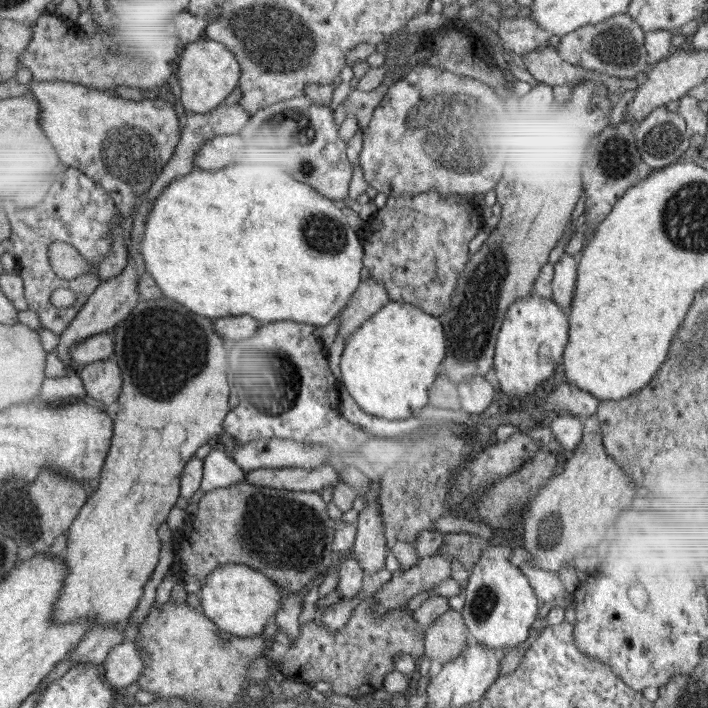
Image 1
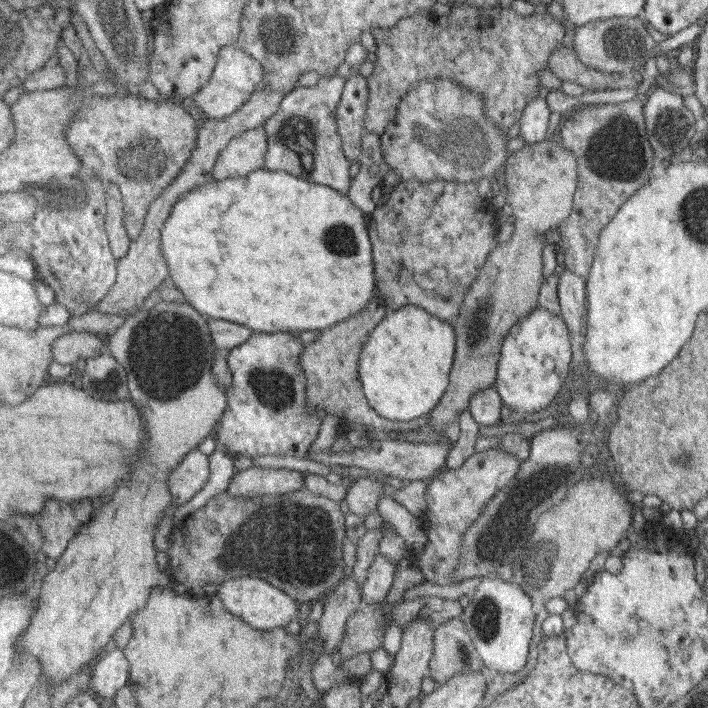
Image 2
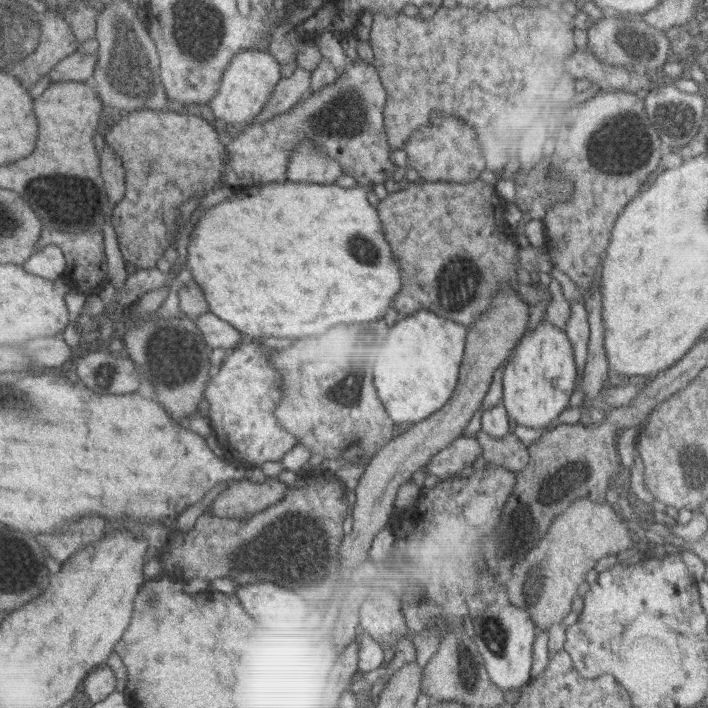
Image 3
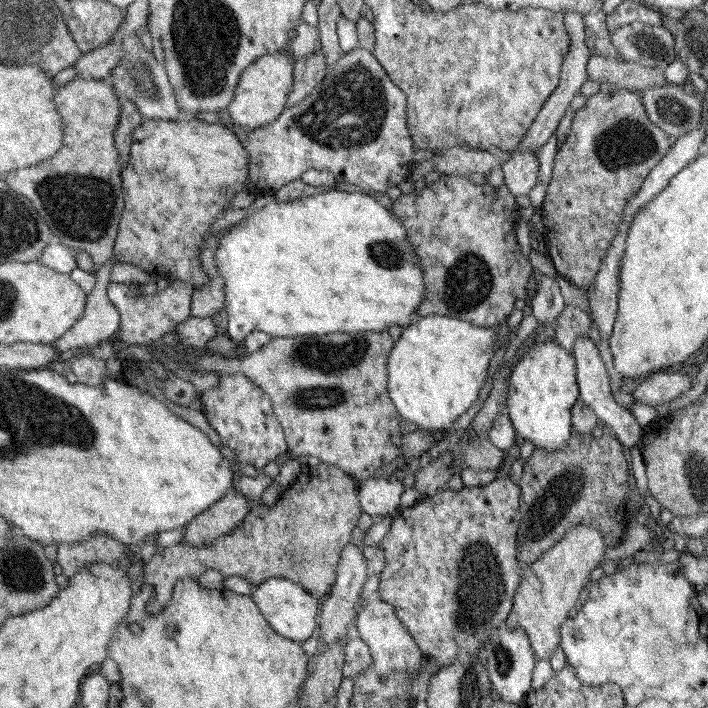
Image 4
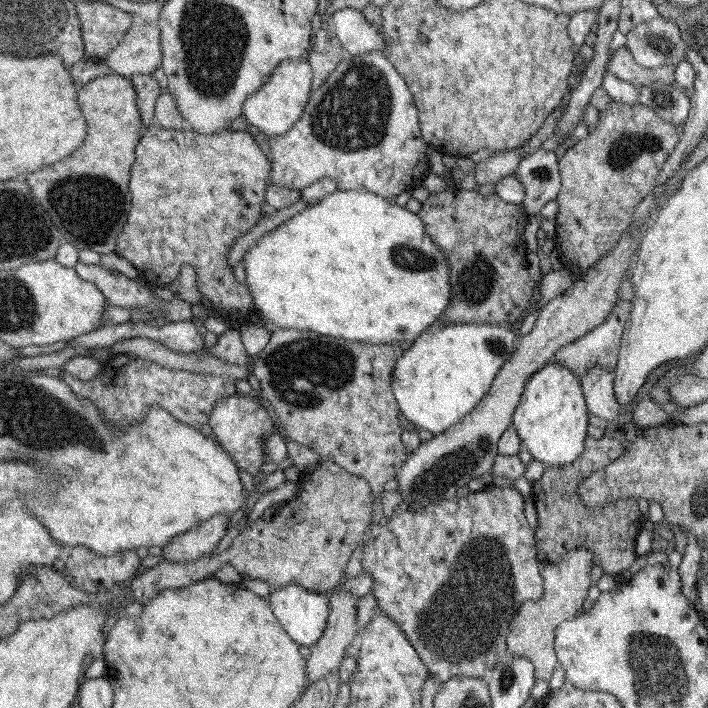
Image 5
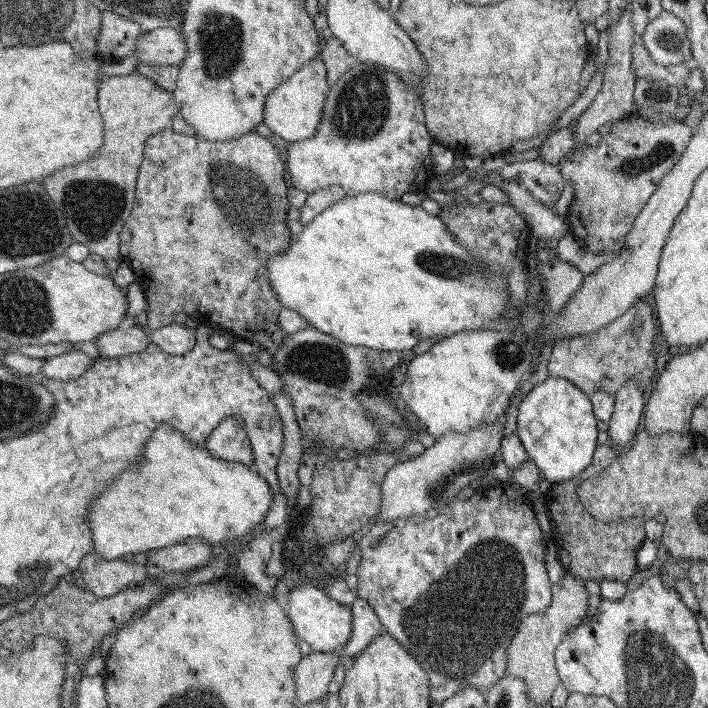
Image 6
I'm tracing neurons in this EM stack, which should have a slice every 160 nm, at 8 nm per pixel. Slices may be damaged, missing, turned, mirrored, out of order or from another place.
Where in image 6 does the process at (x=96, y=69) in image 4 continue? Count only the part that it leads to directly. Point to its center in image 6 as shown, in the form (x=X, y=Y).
(x=164, y=46)

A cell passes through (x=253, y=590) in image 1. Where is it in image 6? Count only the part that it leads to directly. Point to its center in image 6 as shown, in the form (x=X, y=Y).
(x=322, y=624)

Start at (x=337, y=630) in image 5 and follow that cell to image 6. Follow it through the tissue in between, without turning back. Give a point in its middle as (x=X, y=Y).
(x=314, y=676)

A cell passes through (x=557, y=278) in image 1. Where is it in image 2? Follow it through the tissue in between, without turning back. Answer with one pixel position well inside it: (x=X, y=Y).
(x=571, y=288)

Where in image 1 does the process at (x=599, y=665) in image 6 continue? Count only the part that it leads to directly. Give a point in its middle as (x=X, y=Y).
(x=645, y=613)

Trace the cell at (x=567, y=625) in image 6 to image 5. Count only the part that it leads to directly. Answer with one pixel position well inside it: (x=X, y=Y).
(x=533, y=633)

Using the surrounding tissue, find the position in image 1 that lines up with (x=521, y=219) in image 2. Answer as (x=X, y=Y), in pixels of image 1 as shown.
(x=521, y=219)

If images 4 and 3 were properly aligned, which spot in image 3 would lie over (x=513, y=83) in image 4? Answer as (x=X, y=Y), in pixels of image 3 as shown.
(x=513, y=83)

